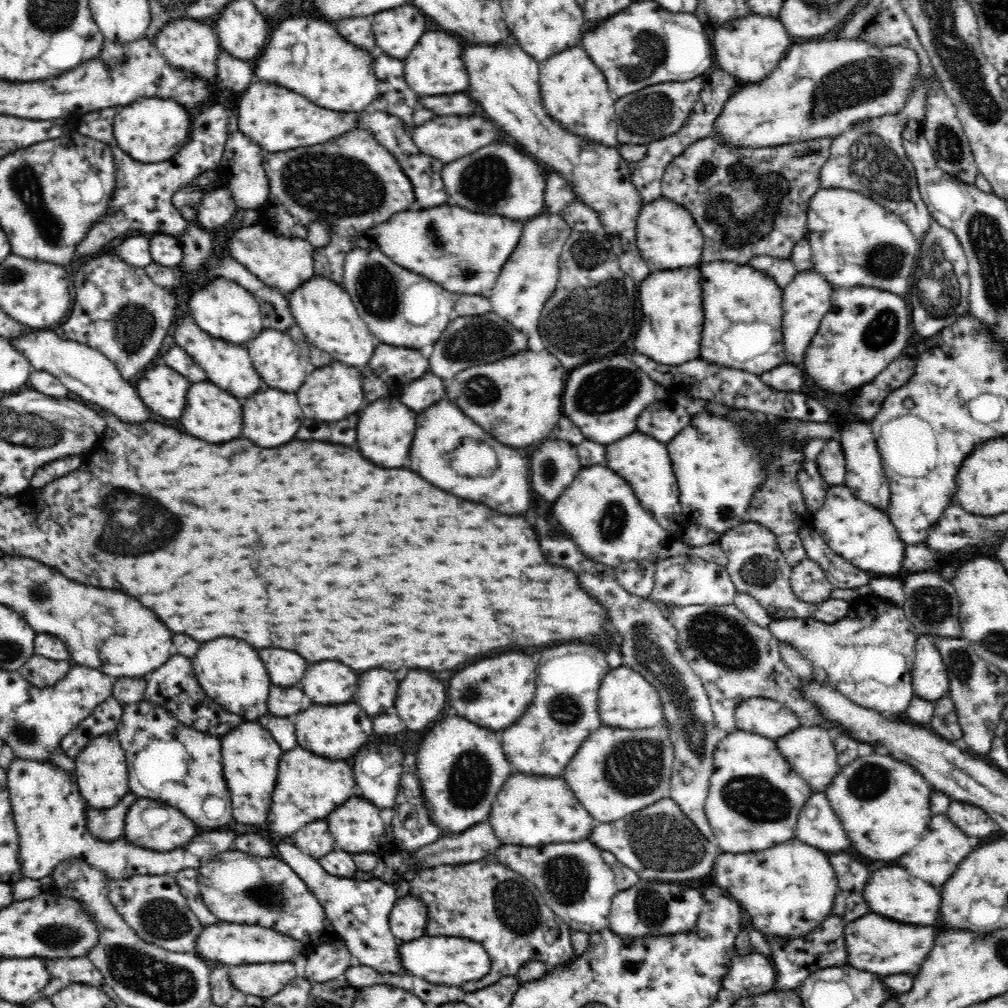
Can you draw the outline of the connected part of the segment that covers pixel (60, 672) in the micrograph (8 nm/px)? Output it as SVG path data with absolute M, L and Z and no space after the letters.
M32 655L19 668L19 673L34 686L48 687L66 676L72 662L66 660L52 660L40 655Z

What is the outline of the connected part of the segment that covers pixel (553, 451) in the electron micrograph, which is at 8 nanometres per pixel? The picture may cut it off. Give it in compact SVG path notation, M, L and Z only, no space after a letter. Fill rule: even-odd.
M546 440L529 458L532 490L544 500L554 502L582 469L577 448L570 442Z

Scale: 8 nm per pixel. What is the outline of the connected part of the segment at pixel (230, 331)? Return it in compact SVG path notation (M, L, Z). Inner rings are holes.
M216 277L200 290L193 290L191 295L189 307L194 323L208 335L238 345L256 338L265 328L260 305L251 292L238 284L238 281Z

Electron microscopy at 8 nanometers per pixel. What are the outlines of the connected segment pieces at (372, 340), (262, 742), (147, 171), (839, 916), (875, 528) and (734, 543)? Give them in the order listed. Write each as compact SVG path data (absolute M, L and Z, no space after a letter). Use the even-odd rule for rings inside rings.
M314 274L303 286L287 296L294 321L317 349L326 352L334 361L343 362L359 370L369 364L376 346L381 342L370 332L348 292L337 282Z
M243 721L228 734L219 737L222 744L224 779L226 780L232 806L233 818L242 824L267 824L268 804L272 806L272 790L276 788L282 750L269 730L256 721Z
M217 103L201 110L193 123L192 136L188 144L180 152L176 152L170 160L154 164L138 162L117 144L113 145L116 167L115 189L111 200L108 201L107 213L88 229L86 236L76 245L76 254L92 254L93 257L94 252L100 253L100 250L104 250L112 240L122 236L140 234L176 236L184 231L188 221L172 203L174 194L184 184L190 184L192 180L198 178L198 174L218 168L229 134L239 129L235 111L222 104Z
M841 852L840 854L830 854L830 862L834 866L834 870L836 870L838 892L836 892L836 902L832 906L832 911L824 918L824 922L798 938L786 939L776 937L776 935L764 936L772 951L773 962L777 969L776 985L782 990L799 989L804 980L816 970L848 964L844 927L866 913L874 912L874 910L868 908L868 904L864 902L864 896L862 896L866 880L870 878L868 866L862 864L859 859L857 860L848 853Z
M845 484L829 488L824 504L814 514L813 528L836 554L862 570L890 577L900 572L904 564L906 544L886 511L856 498Z
M742 521L738 526L727 530L719 538L719 545L728 557L727 571L737 592L746 592L766 608L772 620L793 618L814 618L832 624L844 618L849 611L848 601L828 599L814 604L801 601L790 586L791 567L780 552L776 535L760 523Z

